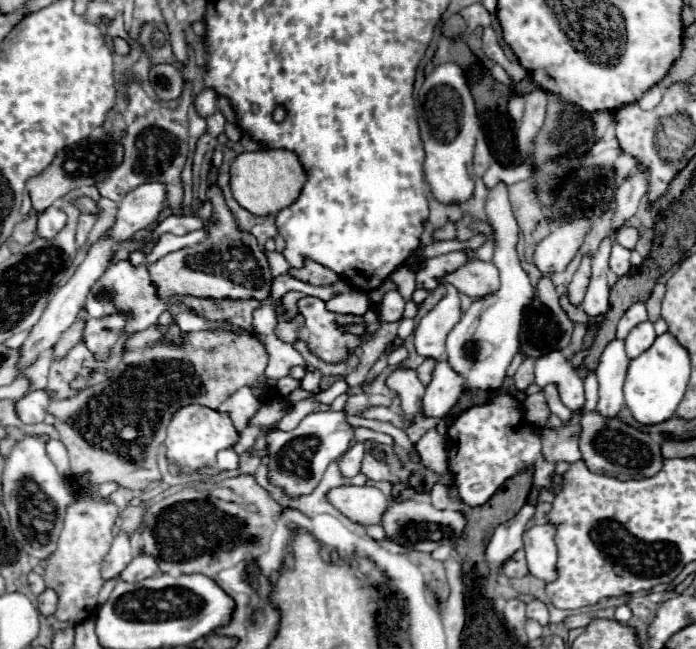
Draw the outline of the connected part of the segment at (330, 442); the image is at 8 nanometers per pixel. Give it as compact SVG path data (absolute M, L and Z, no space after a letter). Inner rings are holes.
M312 412L306 418L300 420L300 424L290 430L282 432L278 428L268 430L266 444L270 450L270 462L268 462L268 482L276 488L282 488L288 498L300 498L320 484L324 470L330 462L336 462L348 448L352 440L352 426L344 420L342 412ZM296 470L306 470L306 478L296 474Z

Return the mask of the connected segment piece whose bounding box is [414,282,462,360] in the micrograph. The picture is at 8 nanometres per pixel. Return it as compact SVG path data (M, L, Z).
M446 282L444 286L448 288L448 294L420 320L414 332L416 352L424 358L438 360L440 356L444 356L446 336L450 334L450 330L456 326L456 322L462 316L458 290Z

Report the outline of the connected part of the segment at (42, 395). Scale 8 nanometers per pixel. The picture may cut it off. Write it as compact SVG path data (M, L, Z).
M32 390L30 394L26 394L24 398L20 398L16 402L16 410L18 410L22 422L36 424L36 422L44 420L48 402L50 402L50 396L46 394L46 390Z

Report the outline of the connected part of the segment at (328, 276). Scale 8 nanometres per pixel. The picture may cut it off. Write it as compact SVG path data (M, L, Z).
M310 262L300 270L290 268L288 274L292 278L298 278L298 280L302 280L306 284L312 284L312 286L326 286L326 284L334 284L336 280L340 280L340 276L336 276L336 272L328 272L328 268L324 268L316 262Z

